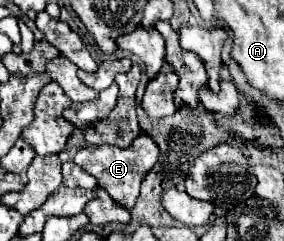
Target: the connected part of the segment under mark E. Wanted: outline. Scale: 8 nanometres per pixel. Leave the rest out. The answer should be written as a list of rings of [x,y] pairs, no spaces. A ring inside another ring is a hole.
[[[140,133],[140,137],[136,137],[128,149],[118,149],[114,145],[98,145],[98,147],[88,145],[84,149],[78,149],[78,153],[74,157],[74,163],[80,165],[92,177],[96,177],[98,183],[102,185],[102,189],[106,189],[106,193],[120,207],[124,207],[128,211],[134,207],[134,203],[138,199],[142,179],[148,175],[148,171],[154,167],[156,161],[158,161],[158,145],[146,133]]]

